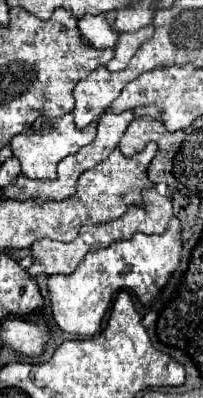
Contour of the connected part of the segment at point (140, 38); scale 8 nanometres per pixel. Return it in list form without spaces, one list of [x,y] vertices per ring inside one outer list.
[[[151,26],[141,28],[137,32],[119,34],[115,56],[113,56],[113,60],[107,62],[107,68],[109,70],[123,70],[129,64],[129,60],[133,58],[133,54],[139,50],[139,46],[149,40],[149,36],[151,36]]]

